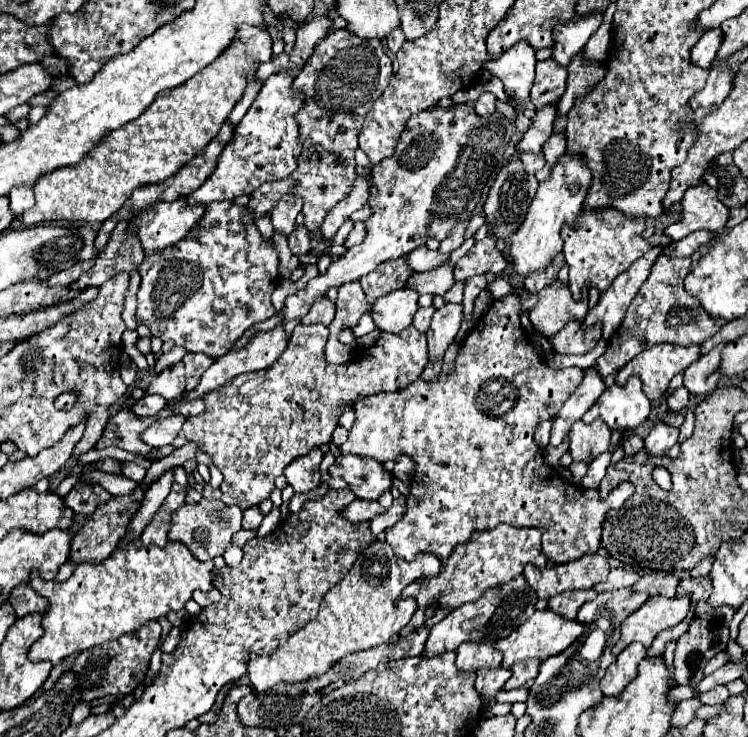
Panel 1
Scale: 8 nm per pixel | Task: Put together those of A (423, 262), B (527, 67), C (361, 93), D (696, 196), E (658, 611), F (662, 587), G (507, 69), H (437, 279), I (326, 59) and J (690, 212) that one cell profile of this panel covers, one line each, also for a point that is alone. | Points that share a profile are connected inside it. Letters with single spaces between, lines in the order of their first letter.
A
B G
C I
D J
E
F
H

